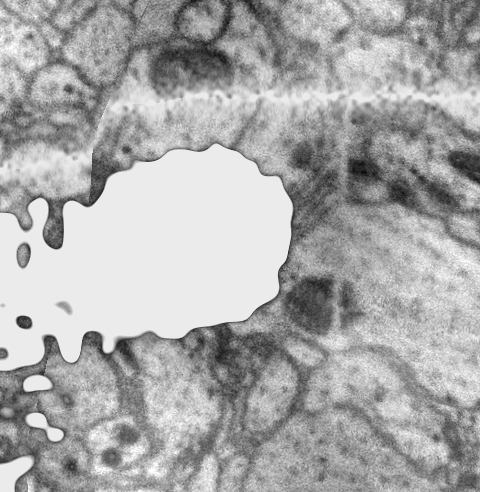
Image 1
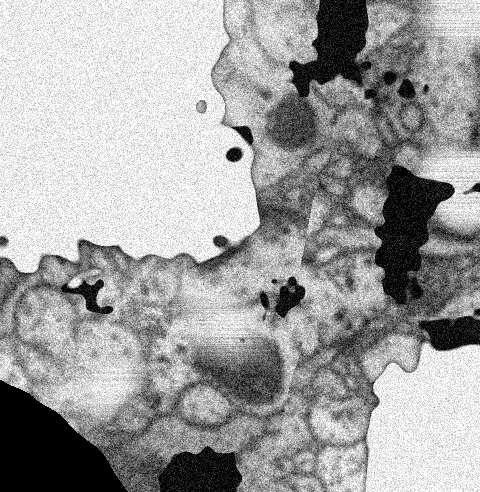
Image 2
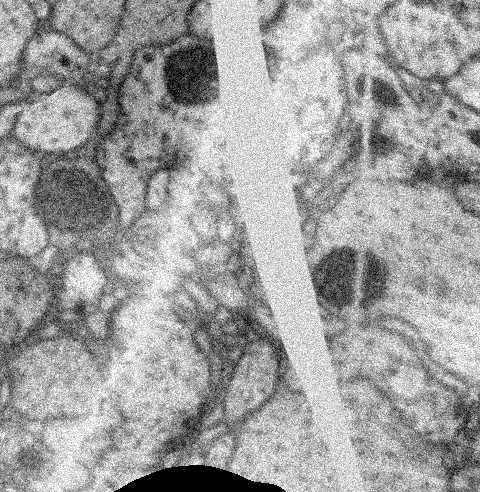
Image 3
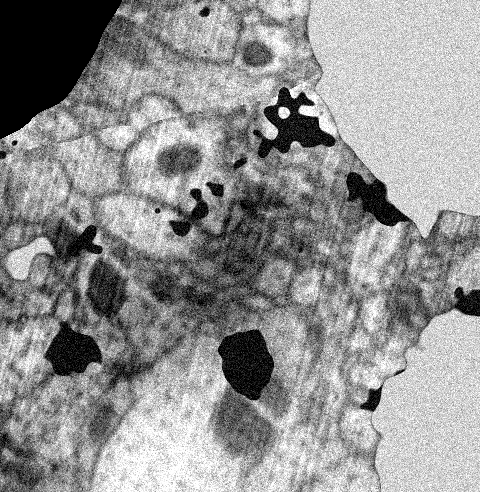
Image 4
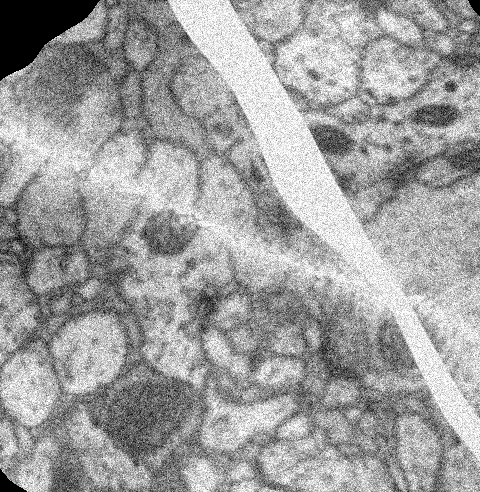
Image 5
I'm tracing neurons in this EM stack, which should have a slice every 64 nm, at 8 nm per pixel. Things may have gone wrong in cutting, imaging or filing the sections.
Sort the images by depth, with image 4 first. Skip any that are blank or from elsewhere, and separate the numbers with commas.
4, 5, 3, 1, 2

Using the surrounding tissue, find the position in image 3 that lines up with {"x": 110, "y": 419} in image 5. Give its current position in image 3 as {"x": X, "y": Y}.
{"x": 40, "y": 182}

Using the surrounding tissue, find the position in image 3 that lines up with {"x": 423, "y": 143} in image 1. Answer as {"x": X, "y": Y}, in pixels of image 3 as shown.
{"x": 437, "y": 119}

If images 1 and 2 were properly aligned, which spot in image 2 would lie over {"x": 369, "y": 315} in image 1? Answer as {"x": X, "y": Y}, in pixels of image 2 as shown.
{"x": 246, "y": 79}

